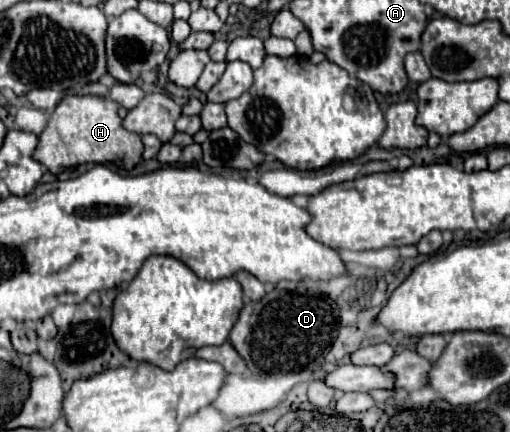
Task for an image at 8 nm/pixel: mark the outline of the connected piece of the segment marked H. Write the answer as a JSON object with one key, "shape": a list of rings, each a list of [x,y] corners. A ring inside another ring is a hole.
{"shape":[[[66,95],[52,111],[46,129],[40,133],[34,157],[54,175],[82,163],[112,163],[118,169],[132,171],[142,159],[142,141],[140,135],[122,127],[116,101],[92,95]]]}

